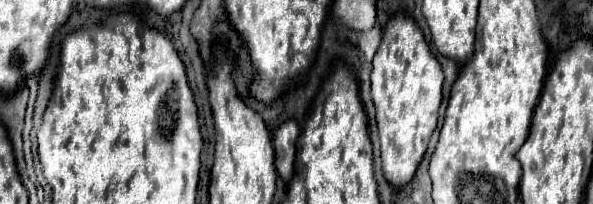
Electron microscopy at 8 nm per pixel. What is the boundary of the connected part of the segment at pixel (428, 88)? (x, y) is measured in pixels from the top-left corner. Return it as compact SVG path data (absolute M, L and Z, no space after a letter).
M395 16L383 30L381 46L373 58L371 98L377 110L381 140L383 176L393 188L401 188L415 178L425 156L429 138L437 128L439 106L443 100L443 70L431 54L419 26L409 16Z

